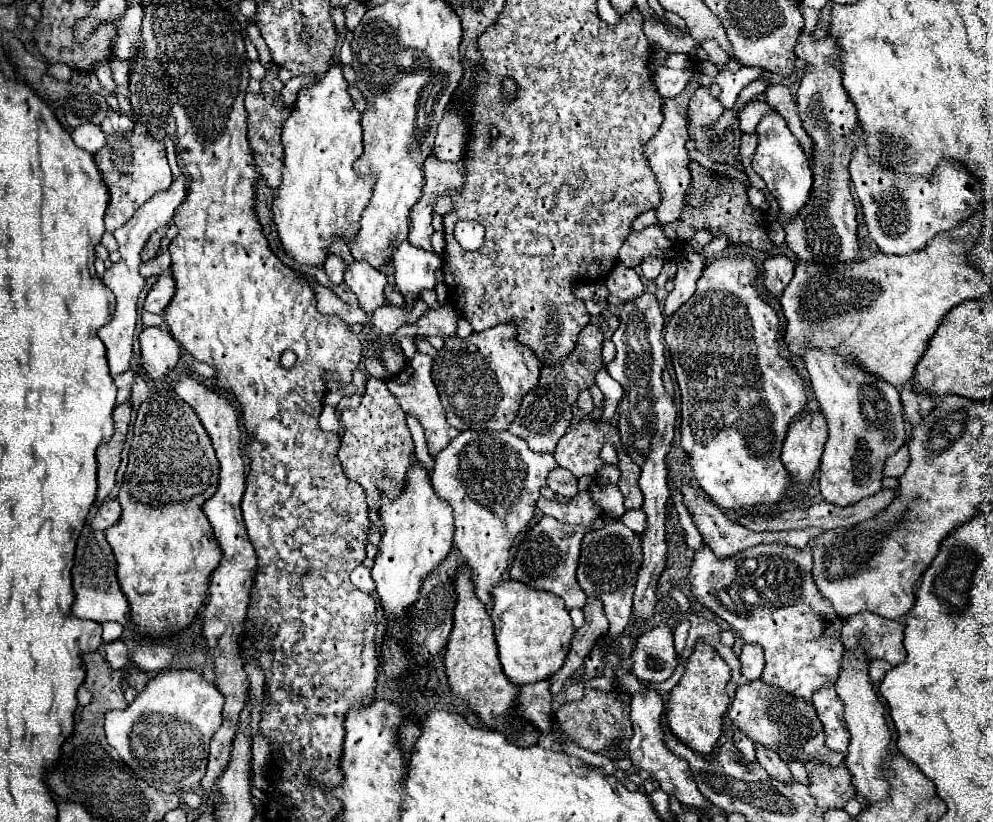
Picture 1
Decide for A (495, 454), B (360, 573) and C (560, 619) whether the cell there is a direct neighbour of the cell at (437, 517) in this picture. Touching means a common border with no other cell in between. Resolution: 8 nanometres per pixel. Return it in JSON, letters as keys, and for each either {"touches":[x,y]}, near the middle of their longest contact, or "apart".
{"A":{"touches":[449,504]},"B":{"touches":[373,579]},"C":"apart"}

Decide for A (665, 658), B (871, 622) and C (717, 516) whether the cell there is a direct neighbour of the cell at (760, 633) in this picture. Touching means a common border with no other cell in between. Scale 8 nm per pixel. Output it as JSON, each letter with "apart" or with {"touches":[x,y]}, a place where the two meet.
{"A":"apart","B":{"touches":[839,638]},"C":{"touches":[752,546]}}

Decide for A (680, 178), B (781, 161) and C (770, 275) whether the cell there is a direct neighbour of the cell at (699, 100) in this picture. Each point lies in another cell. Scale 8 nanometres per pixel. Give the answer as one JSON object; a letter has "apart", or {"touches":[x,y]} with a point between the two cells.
{"A":{"touches":[687,109]},"B":"apart","C":"apart"}

